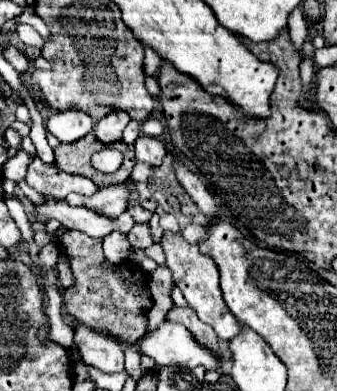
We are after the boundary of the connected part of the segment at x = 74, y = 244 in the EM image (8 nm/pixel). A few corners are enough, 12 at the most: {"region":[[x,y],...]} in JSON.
{"region":[[67,231],[77,269],[65,311],[91,329],[137,341],[153,305],[131,261],[103,271],[101,239]]}

